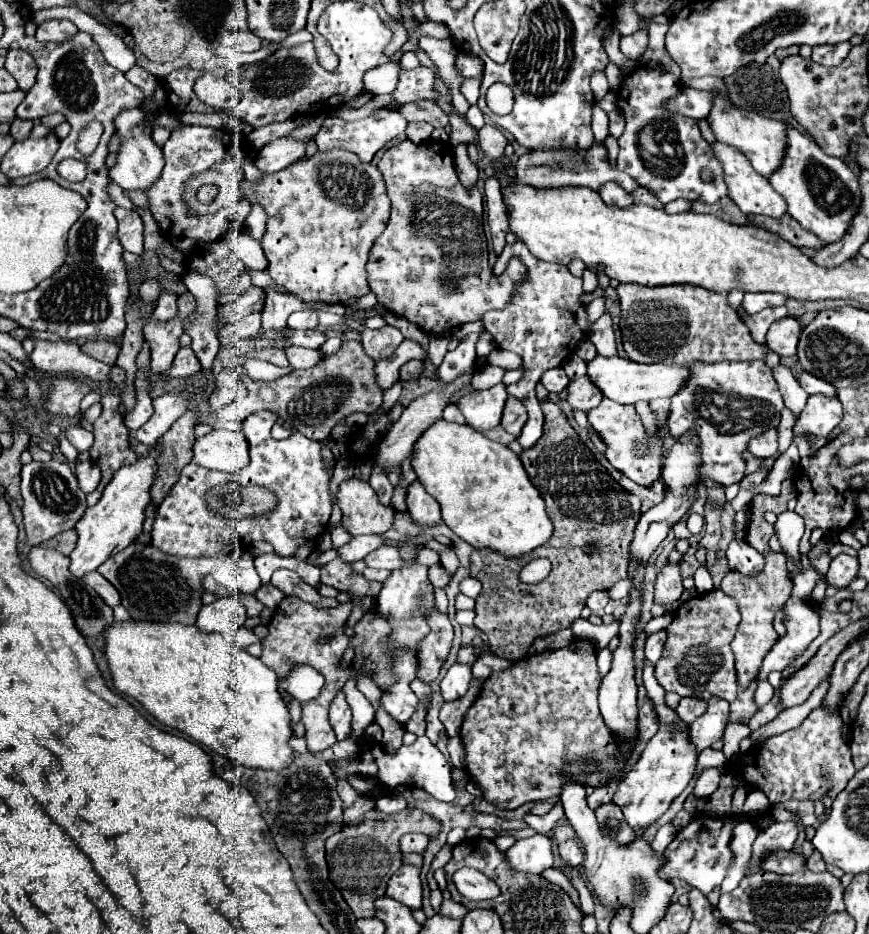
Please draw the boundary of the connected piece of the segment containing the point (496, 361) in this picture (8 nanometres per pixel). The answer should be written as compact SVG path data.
M493 348L489 354L489 364L493 366L501 366L505 370L513 370L521 364L521 358L509 350L501 350L501 348Z

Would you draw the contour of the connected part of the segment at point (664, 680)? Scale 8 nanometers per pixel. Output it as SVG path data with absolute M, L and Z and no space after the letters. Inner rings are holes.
M721 590L707 592L705 600L683 602L675 612L673 622L667 626L663 656L655 666L657 682L679 696L695 696L703 700L721 696L727 702L733 702L737 698L737 678L731 640L739 620L741 614L737 602Z

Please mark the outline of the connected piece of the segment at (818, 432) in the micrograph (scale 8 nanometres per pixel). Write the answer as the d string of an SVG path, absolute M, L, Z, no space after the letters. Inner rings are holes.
M821 394L809 396L807 406L803 408L799 422L795 424L795 434L811 432L819 438L825 438L833 428L843 420L843 408L837 398L827 398Z

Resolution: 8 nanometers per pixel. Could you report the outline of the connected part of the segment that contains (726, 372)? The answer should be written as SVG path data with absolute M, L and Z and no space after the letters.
M697 362L689 364L689 380L671 398L669 430L677 440L689 430L697 432L701 478L729 486L745 476L743 452L749 440L779 426L781 410L783 398L765 362Z

